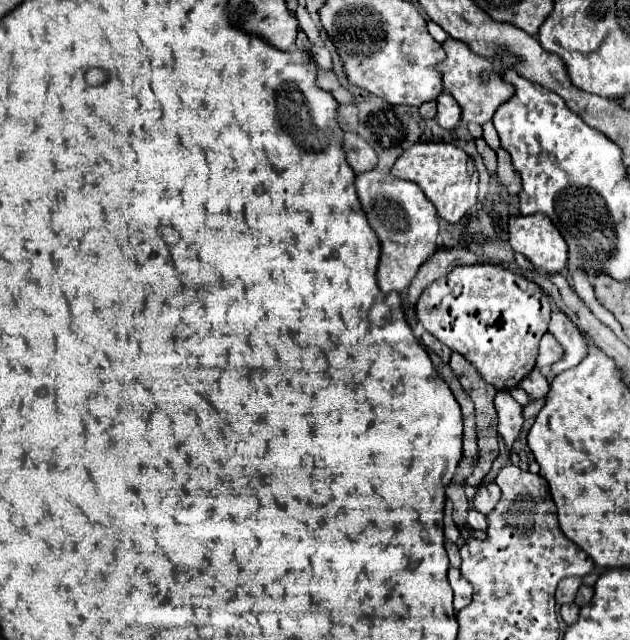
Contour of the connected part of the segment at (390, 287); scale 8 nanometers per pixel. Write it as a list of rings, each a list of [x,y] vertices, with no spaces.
[[[370,170],[356,174],[356,194],[360,198],[362,210],[368,224],[374,228],[380,240],[380,264],[376,270],[378,288],[388,292],[404,292],[418,268],[434,254],[438,248],[438,216],[434,204],[424,196],[418,184],[394,178],[390,172]]]

